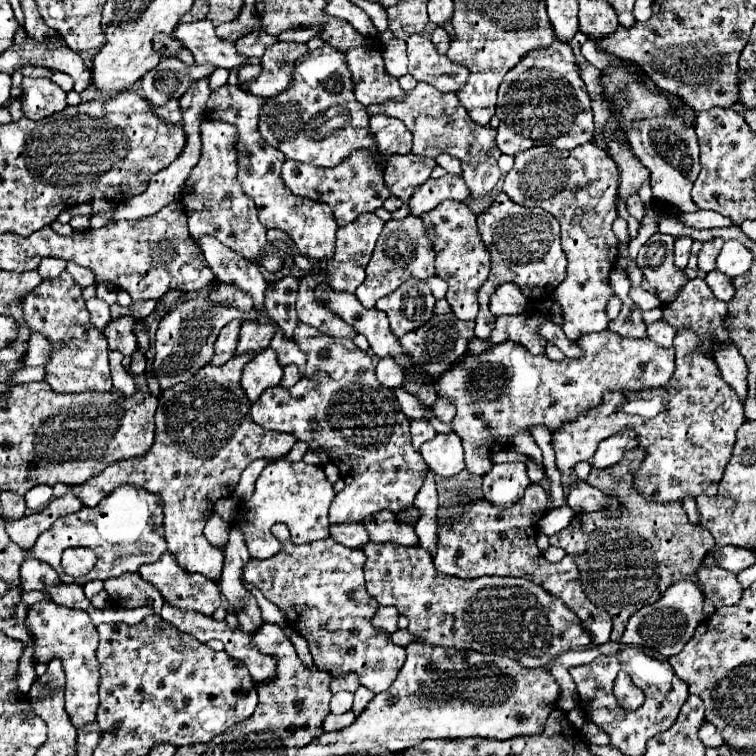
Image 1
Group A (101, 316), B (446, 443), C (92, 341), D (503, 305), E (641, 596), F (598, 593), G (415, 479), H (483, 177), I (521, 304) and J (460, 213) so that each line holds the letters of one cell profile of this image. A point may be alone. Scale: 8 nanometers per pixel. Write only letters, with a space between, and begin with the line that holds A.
A
B
C
D I
E F
G
H
J

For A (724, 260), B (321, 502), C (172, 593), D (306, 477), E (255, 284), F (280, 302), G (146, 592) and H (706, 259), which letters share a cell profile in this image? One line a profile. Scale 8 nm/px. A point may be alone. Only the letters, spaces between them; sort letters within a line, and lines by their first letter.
A
B D
C
E
F
G
H

